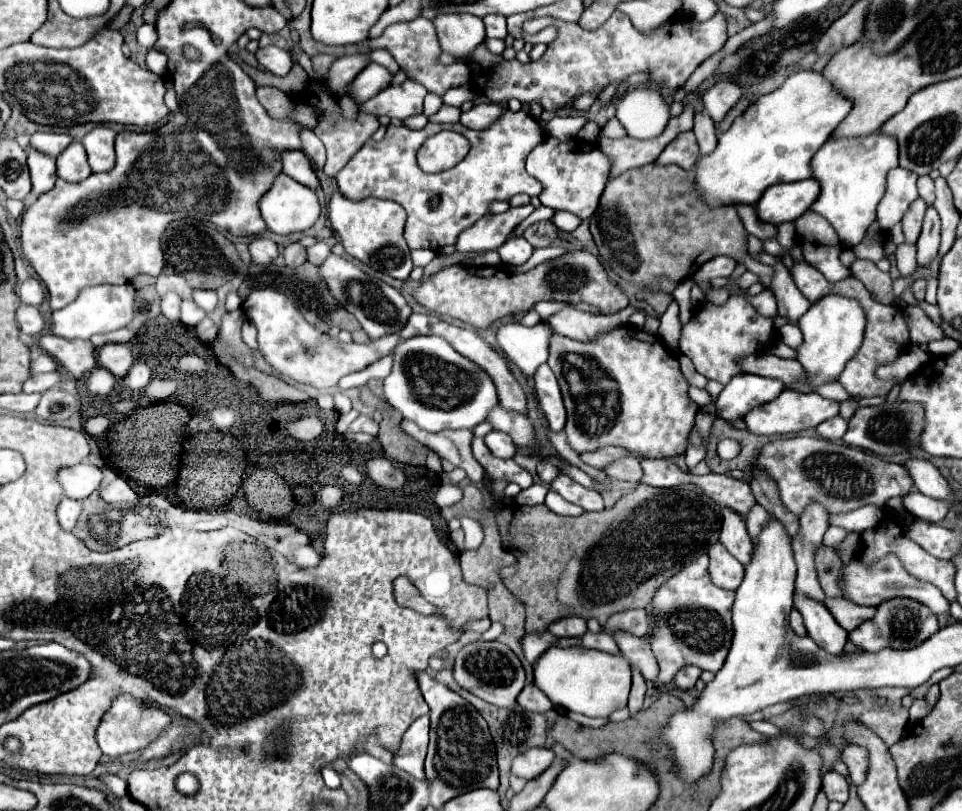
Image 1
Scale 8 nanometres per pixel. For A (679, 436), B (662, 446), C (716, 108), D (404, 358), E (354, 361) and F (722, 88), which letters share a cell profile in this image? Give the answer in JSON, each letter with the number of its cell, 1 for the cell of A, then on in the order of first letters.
{"A":1,"B":1,"C":2,"D":3,"E":4,"F":2}

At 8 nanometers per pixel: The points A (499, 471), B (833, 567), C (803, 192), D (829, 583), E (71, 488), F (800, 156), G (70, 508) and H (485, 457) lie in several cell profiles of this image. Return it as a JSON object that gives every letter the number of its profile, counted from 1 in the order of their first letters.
{"A":1,"B":2,"C":3,"D":2,"E":4,"F":5,"G":6,"H":1}

